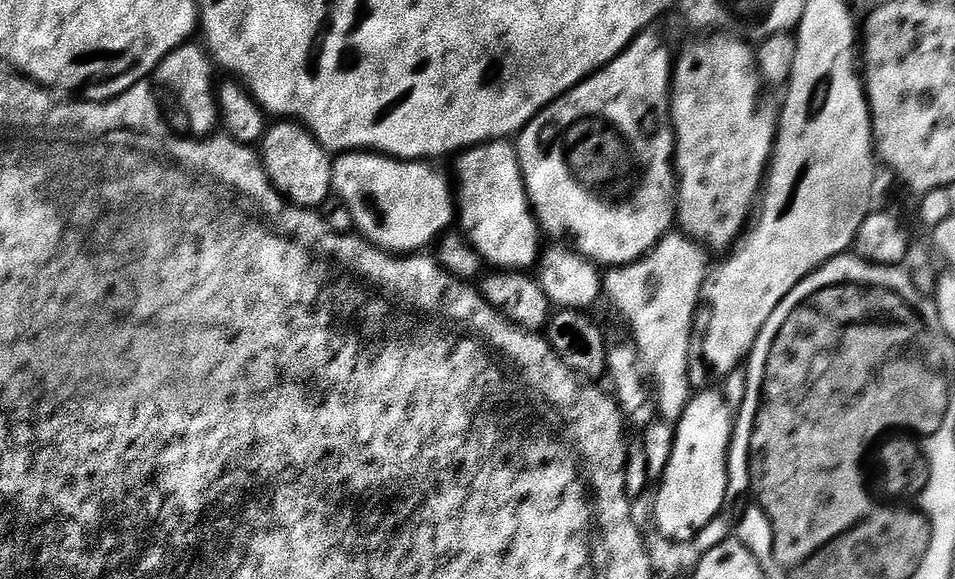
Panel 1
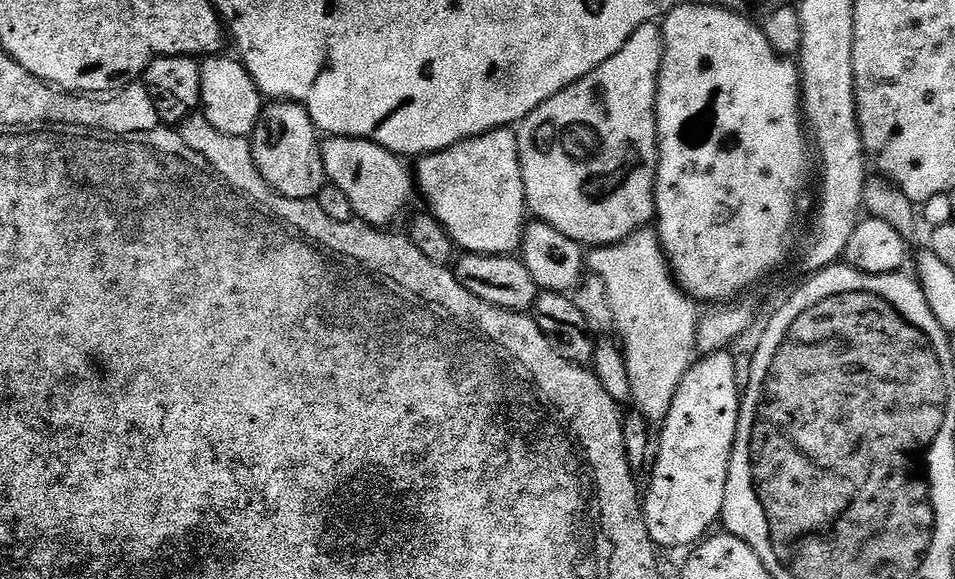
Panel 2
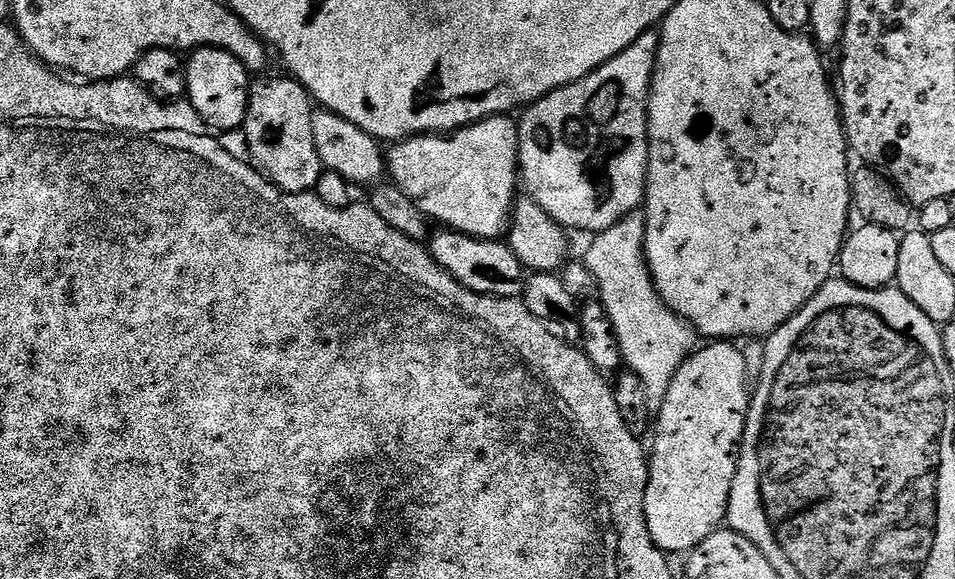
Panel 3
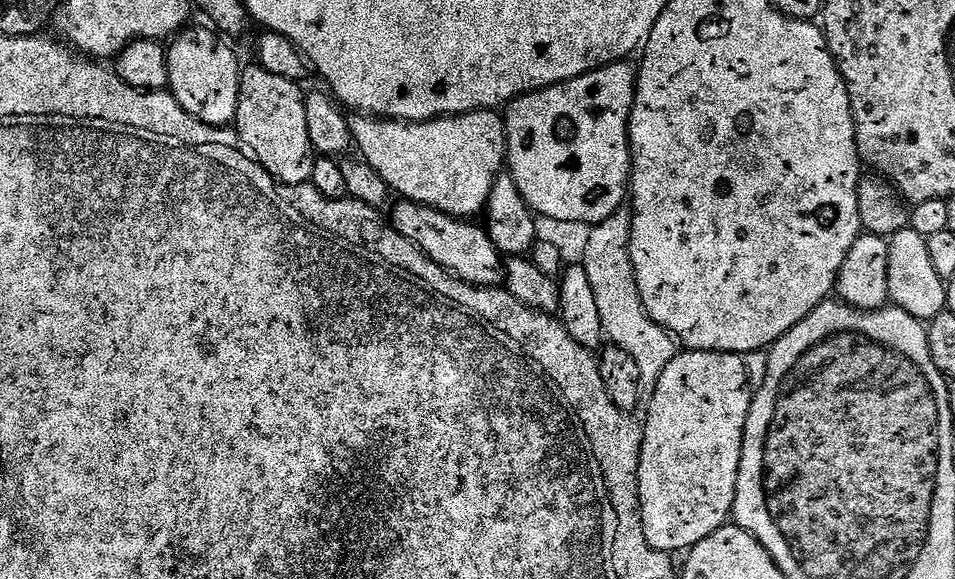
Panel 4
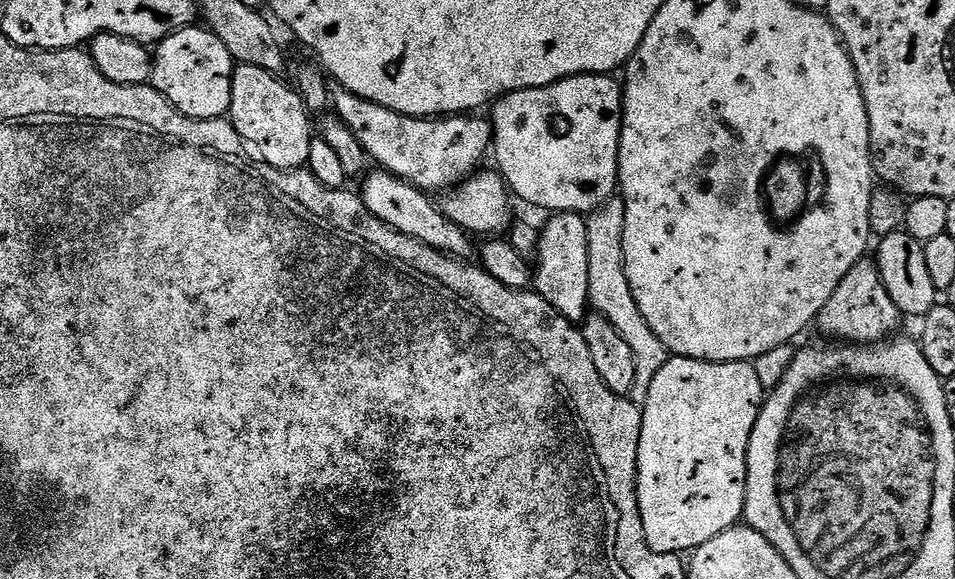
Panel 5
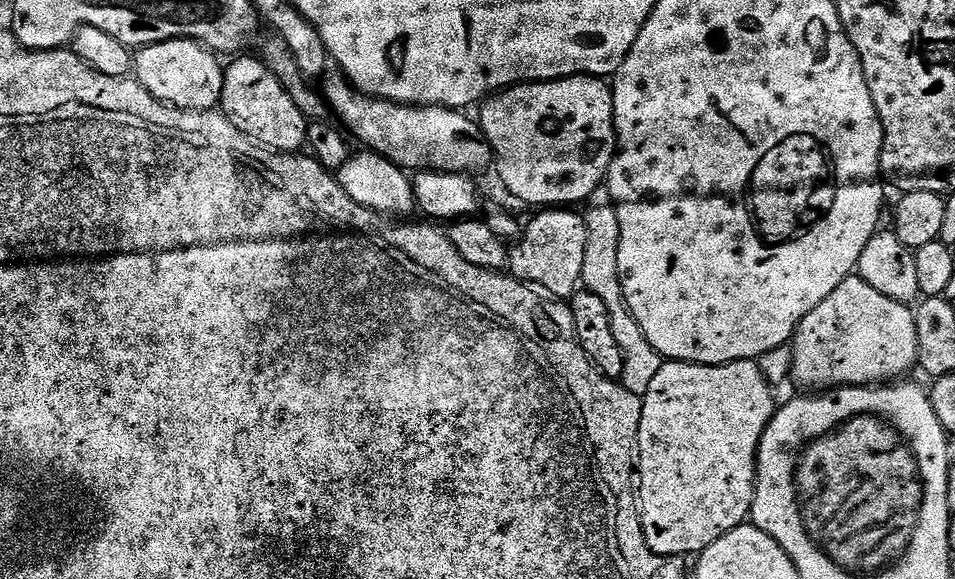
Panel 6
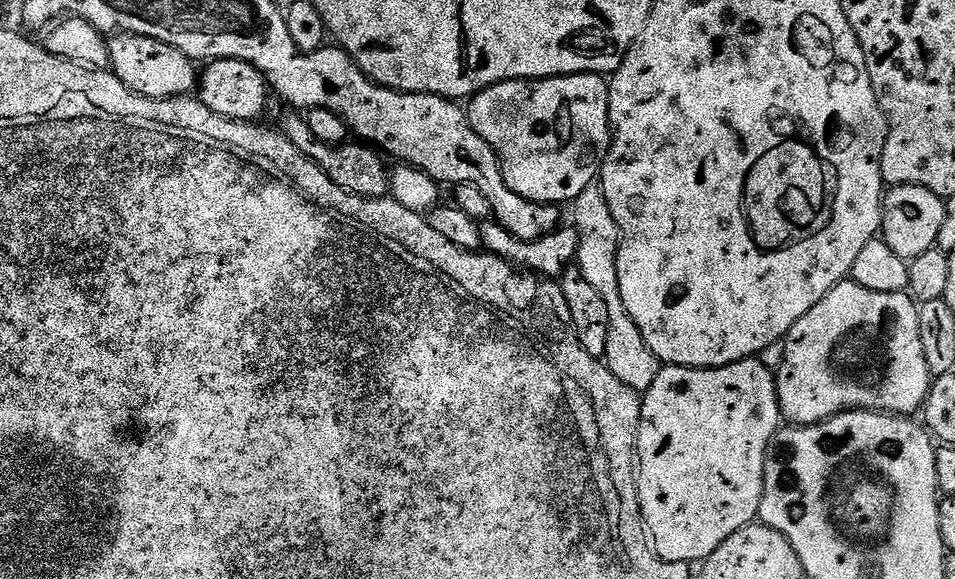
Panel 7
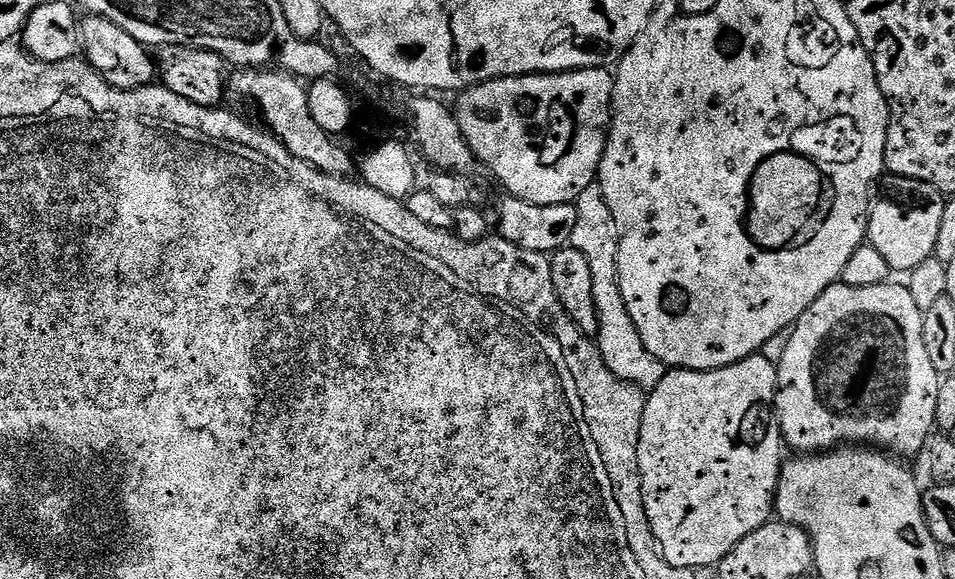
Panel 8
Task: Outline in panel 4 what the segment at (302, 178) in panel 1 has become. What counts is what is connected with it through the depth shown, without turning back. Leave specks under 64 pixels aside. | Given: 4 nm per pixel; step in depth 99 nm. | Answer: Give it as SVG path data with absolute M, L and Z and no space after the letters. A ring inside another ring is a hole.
M259 66L245 67L240 74L235 135L272 179L282 184L309 183L317 161L306 126L305 93L300 88L297 81L278 78L278 74L270 74L270 70Z

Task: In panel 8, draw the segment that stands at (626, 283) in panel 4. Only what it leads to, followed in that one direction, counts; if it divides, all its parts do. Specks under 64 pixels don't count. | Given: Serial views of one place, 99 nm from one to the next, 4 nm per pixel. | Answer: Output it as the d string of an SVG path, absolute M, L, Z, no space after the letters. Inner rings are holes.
M599 183L586 186L574 203L578 210L578 222L574 226L571 247L577 248L586 257L594 281L594 306L598 306L600 323L594 337L596 349L602 354L602 362L606 362L610 374L622 378L622 382L645 390L656 388L670 369L654 358L650 350L646 350L646 342L642 342L642 334L638 334L638 326L634 326L634 318L630 318L626 302L622 302L622 290L618 286L620 231L614 222L614 214L610 214L610 206L606 206Z

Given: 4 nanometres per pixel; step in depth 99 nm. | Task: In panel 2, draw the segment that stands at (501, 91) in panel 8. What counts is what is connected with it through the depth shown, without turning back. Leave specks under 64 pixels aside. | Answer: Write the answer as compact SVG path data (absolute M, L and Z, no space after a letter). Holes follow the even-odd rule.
M653 22L638 29L635 39L644 43L637 56L632 56L628 60L629 49L618 50L618 54L614 54L614 58L602 62L602 66L598 66L593 72L586 74L586 78L574 82L566 90L554 94L554 98L542 102L542 106L538 106L538 110L534 110L528 117L520 121L516 132L527 211L535 219L554 226L554 230L566 234L566 238L570 238L582 246L616 244L620 240L625 240L630 234L637 232L638 229L649 227L656 215L656 171L660 157L658 126L656 125L656 91L658 90L662 58L664 57L664 33L659 23Z

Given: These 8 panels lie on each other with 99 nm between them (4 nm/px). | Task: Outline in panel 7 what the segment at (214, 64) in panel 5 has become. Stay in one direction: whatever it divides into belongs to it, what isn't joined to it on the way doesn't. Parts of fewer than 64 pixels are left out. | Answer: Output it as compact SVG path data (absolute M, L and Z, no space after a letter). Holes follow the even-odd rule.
M132 32L113 35L108 40L110 70L132 92L155 100L175 100L189 95L194 88L194 62L182 50L154 38L135 36Z

